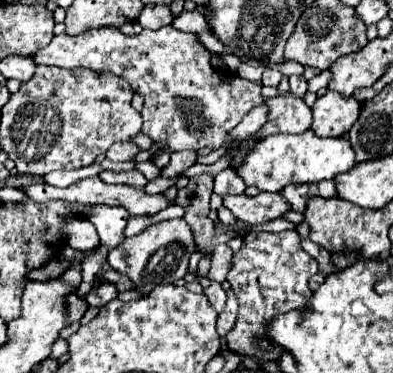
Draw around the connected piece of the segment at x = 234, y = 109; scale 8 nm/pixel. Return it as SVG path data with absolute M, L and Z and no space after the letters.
M173 25L169 27L161 27L159 31L149 31L143 29L139 35L127 37L123 35L117 27L99 27L99 29L89 29L81 35L55 35L51 45L45 49L39 49L37 53L31 55L31 59L37 65L59 65L59 67L87 67L93 71L109 71L117 77L123 77L131 89L141 95L145 99L145 107L141 111L143 117L143 133L149 135L157 147L169 147L171 151L183 151L183 149L191 149L191 151L199 151L203 147L209 149L221 149L227 141L227 135L231 133L231 129L235 125L241 123L241 119L257 105L267 105L269 113L267 113L267 121L265 125L249 139L243 141L235 141L227 151L225 157L229 157L229 167L237 169L243 165L247 153L253 149L253 145L257 141L261 141L267 135L275 135L275 133L303 133L311 127L313 123L313 113L311 107L305 105L303 99L295 97L295 95L287 95L287 97L263 97L261 95L261 85L253 83L253 81L245 81L237 75L229 75L229 73L221 73L215 71L211 67L211 53L199 43L195 33L183 33L179 29L175 29Z

